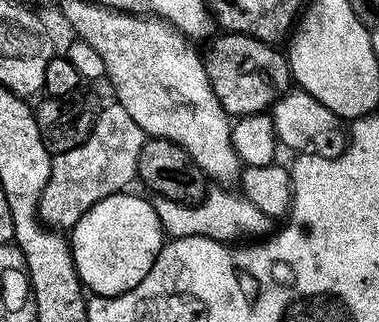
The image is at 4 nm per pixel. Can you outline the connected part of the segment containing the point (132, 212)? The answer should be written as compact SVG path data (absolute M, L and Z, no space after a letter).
M125 191L107 196L82 215L70 231L72 258L84 287L99 297L130 292L146 277L164 246L155 204Z

